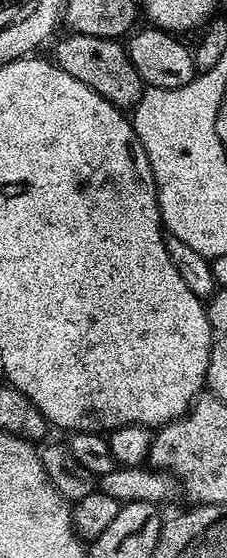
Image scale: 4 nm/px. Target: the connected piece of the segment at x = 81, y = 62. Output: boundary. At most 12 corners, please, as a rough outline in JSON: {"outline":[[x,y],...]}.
{"outline":[[64,34],[53,62],[120,109],[145,84],[118,39]]}

